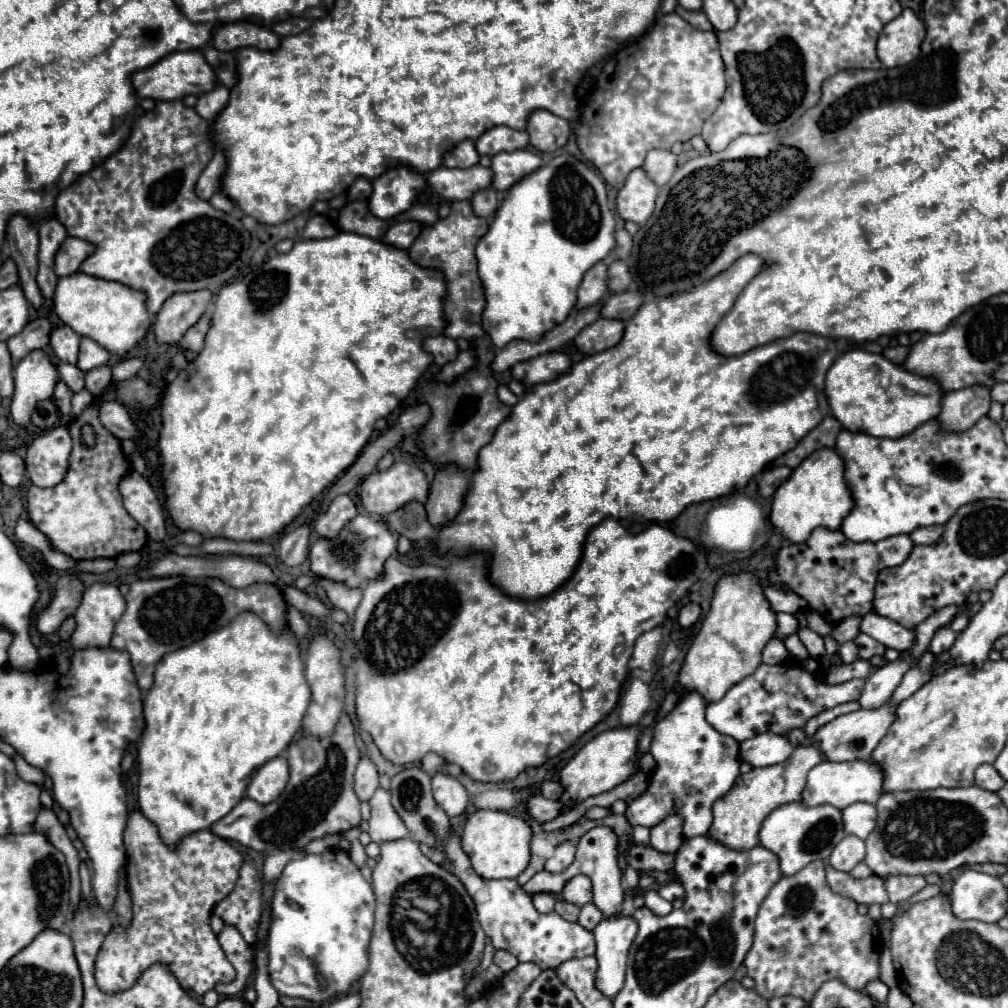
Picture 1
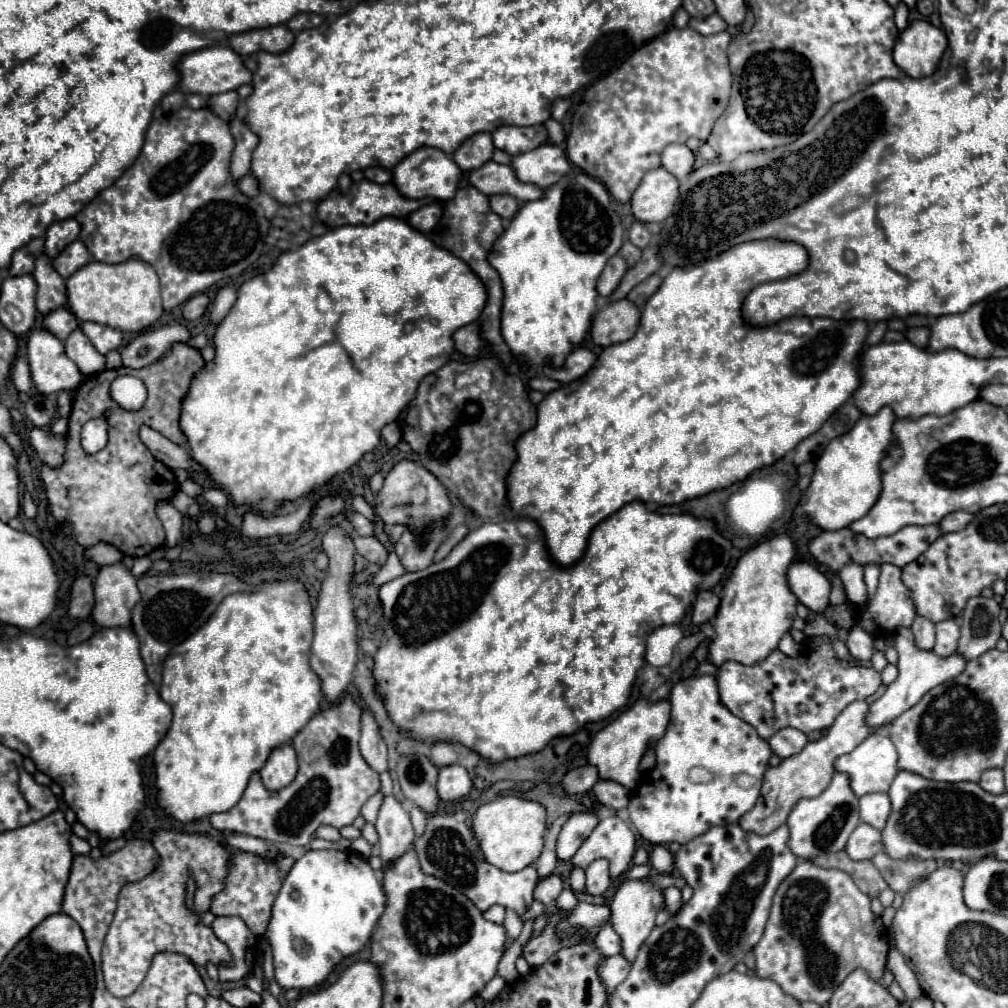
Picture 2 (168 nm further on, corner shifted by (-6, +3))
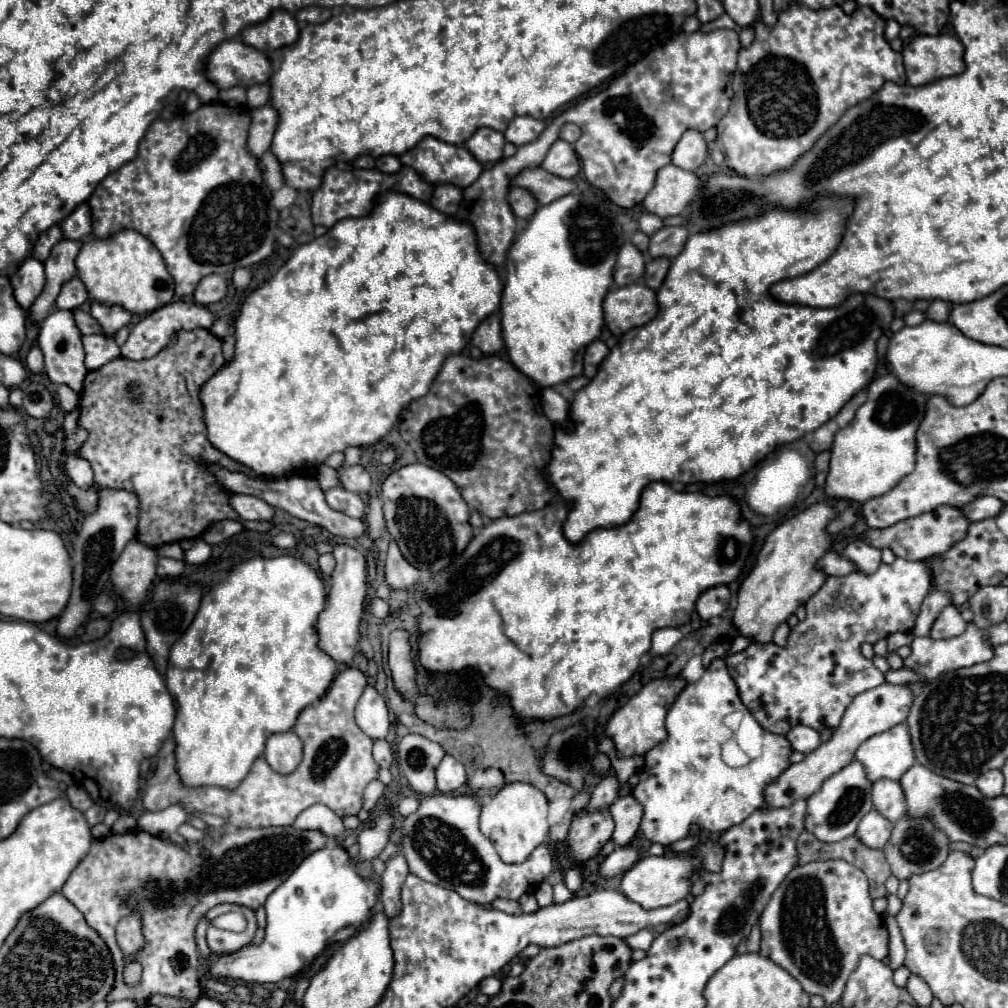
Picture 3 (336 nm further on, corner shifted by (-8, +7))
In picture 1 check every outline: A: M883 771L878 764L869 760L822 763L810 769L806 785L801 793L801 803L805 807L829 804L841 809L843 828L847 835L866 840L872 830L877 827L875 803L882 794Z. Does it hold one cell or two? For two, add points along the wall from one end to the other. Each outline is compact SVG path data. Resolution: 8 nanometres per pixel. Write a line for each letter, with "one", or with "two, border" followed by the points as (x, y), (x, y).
A: two, border (874, 804), (864, 801), (852, 802), (841, 810)

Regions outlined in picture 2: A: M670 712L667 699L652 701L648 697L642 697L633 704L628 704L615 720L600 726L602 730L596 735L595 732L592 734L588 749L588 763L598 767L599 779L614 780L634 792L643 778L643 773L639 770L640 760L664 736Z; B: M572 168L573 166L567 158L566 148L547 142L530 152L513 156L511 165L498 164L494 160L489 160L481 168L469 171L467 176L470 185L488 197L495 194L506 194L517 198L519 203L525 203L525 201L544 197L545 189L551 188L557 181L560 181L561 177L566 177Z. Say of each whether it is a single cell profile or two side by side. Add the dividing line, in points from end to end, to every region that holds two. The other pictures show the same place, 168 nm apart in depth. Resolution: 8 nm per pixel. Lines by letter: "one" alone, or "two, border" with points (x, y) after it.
A: one
B: two, border (511, 165), (515, 175), (522, 181), (534, 183), (544, 189)

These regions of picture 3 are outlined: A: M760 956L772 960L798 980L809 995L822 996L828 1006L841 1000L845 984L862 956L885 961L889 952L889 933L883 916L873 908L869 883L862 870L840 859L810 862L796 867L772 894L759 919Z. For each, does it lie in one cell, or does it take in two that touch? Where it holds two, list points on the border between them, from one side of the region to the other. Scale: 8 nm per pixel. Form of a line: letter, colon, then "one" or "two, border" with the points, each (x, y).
A: one

